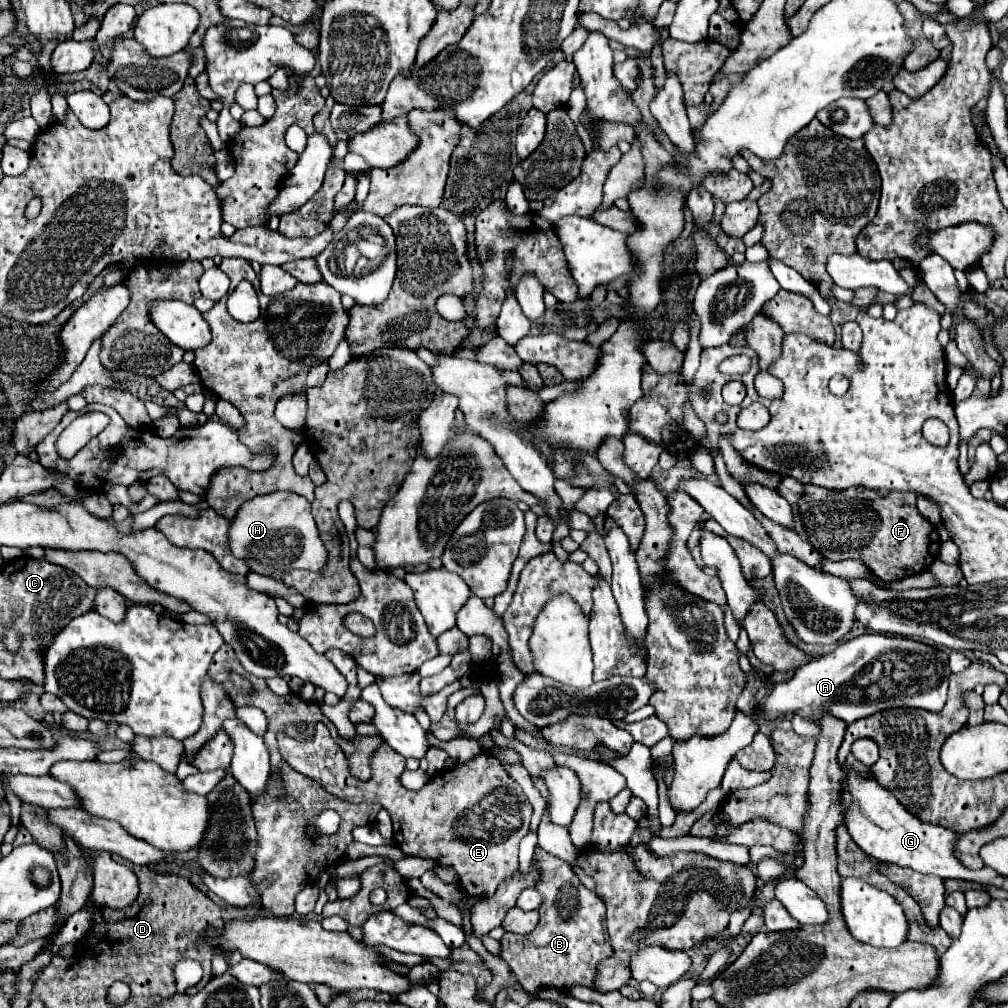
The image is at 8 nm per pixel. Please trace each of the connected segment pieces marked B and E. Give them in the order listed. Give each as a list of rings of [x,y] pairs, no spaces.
[[[536,848],[536,864],[542,868],[542,878],[536,890],[544,894],[544,906],[540,906],[540,922],[528,936],[504,934],[502,958],[508,962],[518,982],[526,992],[536,988],[564,988],[564,986],[588,986],[600,960],[612,956],[612,946],[606,934],[606,906],[604,902],[582,886],[568,862],[550,856],[542,848]]]
[[[322,722],[316,724],[314,736],[302,740],[278,732],[278,748],[284,762],[318,780],[330,794],[348,802],[376,802],[386,808],[394,822],[394,840],[398,838],[398,846],[420,858],[452,866],[460,876],[464,894],[490,898],[496,886],[516,872],[518,844],[530,832],[532,804],[492,754],[484,752],[466,764],[442,770],[422,790],[414,792],[400,784],[406,760],[386,742],[372,754],[372,778],[368,782],[350,774],[348,760]]]

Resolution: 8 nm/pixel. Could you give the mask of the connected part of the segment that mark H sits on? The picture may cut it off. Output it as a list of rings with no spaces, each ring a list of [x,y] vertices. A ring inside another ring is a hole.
[[[272,492],[266,496],[256,496],[248,500],[236,514],[230,526],[230,548],[236,558],[246,560],[250,572],[270,576],[280,580],[286,570],[310,570],[322,572],[328,562],[328,552],[318,536],[314,518],[310,514],[310,502],[304,496],[288,492]]]

